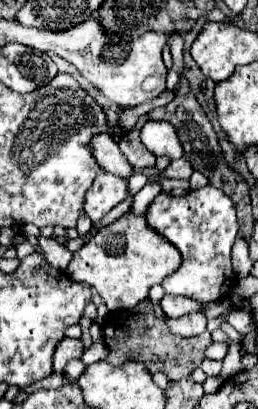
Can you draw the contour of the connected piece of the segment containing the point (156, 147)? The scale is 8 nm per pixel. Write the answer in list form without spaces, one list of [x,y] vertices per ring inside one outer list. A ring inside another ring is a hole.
[[[145,122],[141,128],[141,142],[155,156],[165,156],[169,160],[183,156],[177,132],[167,122]]]

